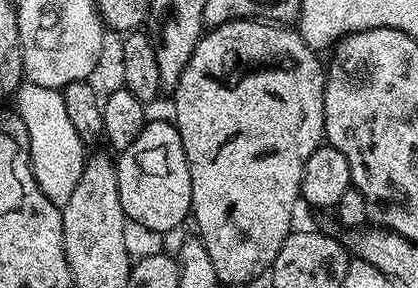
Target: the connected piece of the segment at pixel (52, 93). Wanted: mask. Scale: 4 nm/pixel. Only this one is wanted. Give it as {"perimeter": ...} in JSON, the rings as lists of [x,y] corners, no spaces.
{"perimeter":[[[24,83],[16,94],[16,111],[24,119],[30,136],[30,166],[36,183],[52,204],[59,207],[68,203],[76,183],[80,183],[82,168],[86,165],[87,150],[68,119],[63,94],[57,89]]]}

